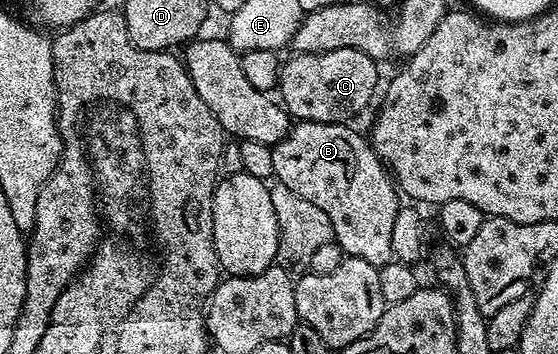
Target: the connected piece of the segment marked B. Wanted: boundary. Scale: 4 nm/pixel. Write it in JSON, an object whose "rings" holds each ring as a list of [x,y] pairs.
{"rings":[[[295,121],[284,140],[272,148],[272,168],[277,181],[292,188],[292,192],[304,196],[304,200],[312,200],[316,208],[324,208],[324,212],[328,212],[334,241],[342,249],[343,255],[368,260],[368,264],[380,267],[396,258],[392,248],[392,228],[395,227],[400,209],[400,191],[373,145],[363,135],[362,139],[352,127],[340,122]]]}

